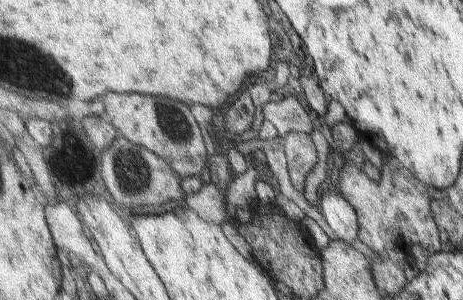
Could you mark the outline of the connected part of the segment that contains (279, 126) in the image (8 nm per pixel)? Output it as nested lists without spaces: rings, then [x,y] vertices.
[[[295,95],[282,98],[280,102],[268,102],[262,107],[262,116],[271,123],[285,139],[288,133],[311,133],[318,124],[311,123],[308,107],[304,99]]]

